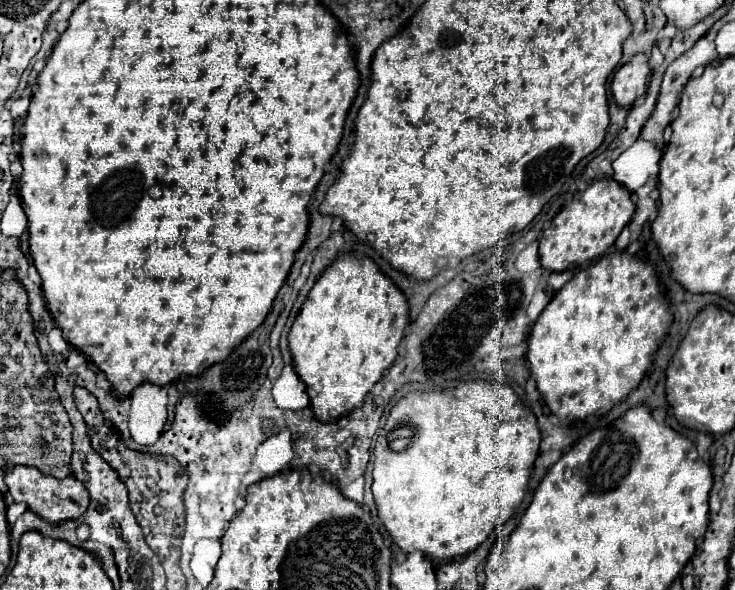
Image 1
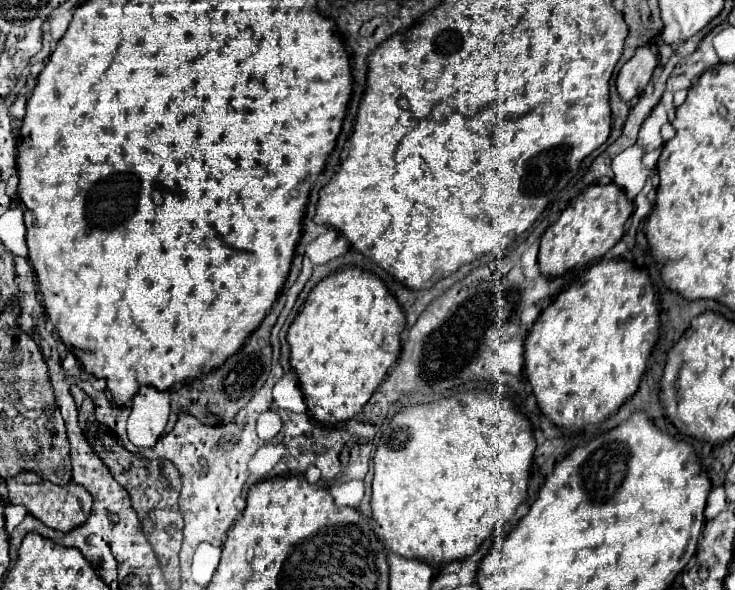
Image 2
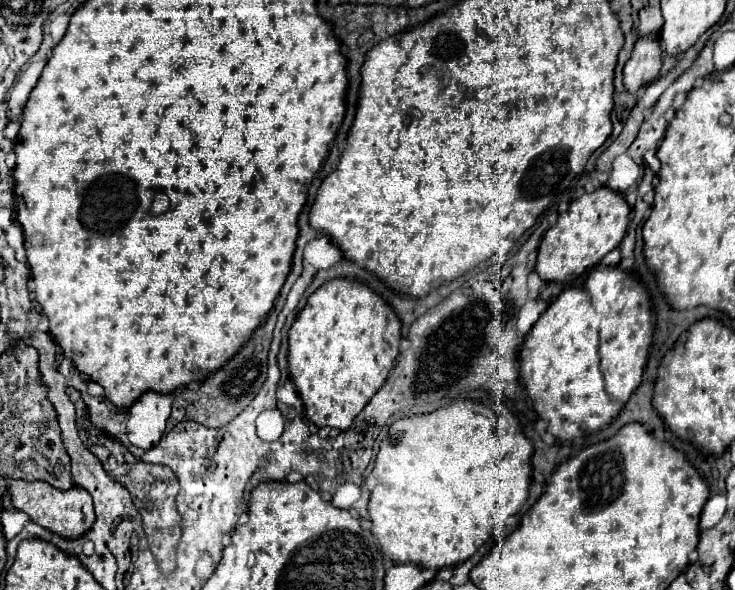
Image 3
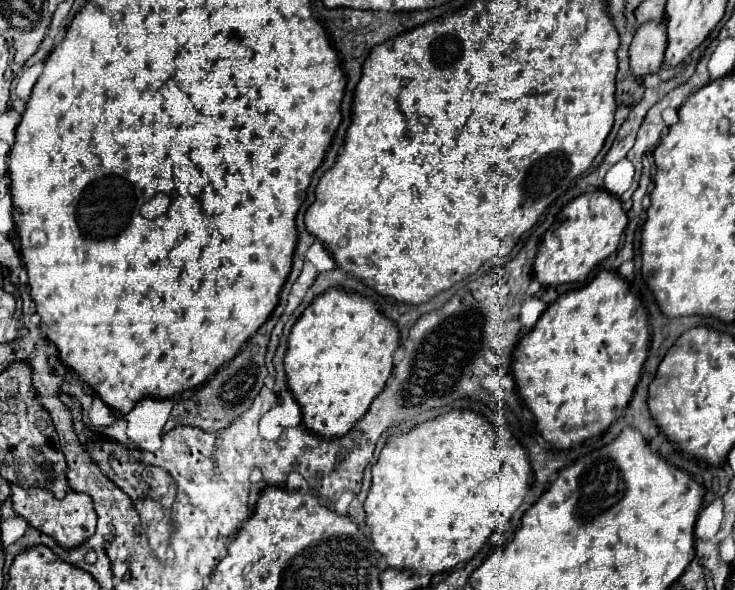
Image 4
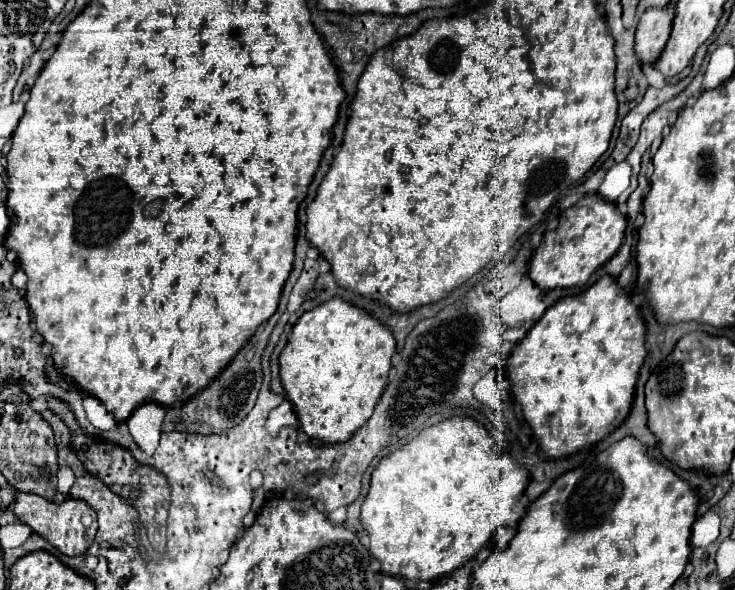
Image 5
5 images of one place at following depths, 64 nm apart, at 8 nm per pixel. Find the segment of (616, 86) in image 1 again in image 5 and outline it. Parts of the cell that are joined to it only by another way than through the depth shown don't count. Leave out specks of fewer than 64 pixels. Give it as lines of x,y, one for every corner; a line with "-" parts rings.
672,6
662,10
648,10
640,18
636,28
636,44
634,54
640,64
656,64
660,52
664,50
672,26

